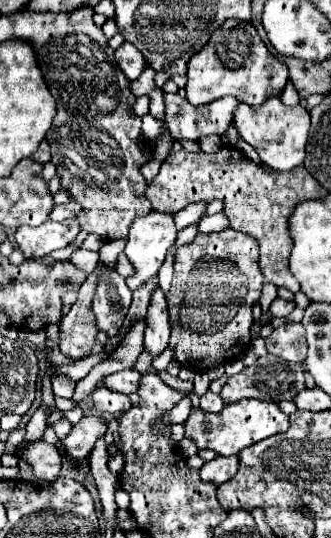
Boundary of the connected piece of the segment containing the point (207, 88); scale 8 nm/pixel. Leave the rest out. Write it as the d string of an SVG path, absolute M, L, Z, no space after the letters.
M229 19L221 29L213 31L213 37L189 63L187 63L187 101L195 107L207 105L225 95L235 97L251 107L261 105L265 97L281 95L287 85L287 67L269 53L265 43L259 39L257 29L249 21Z

